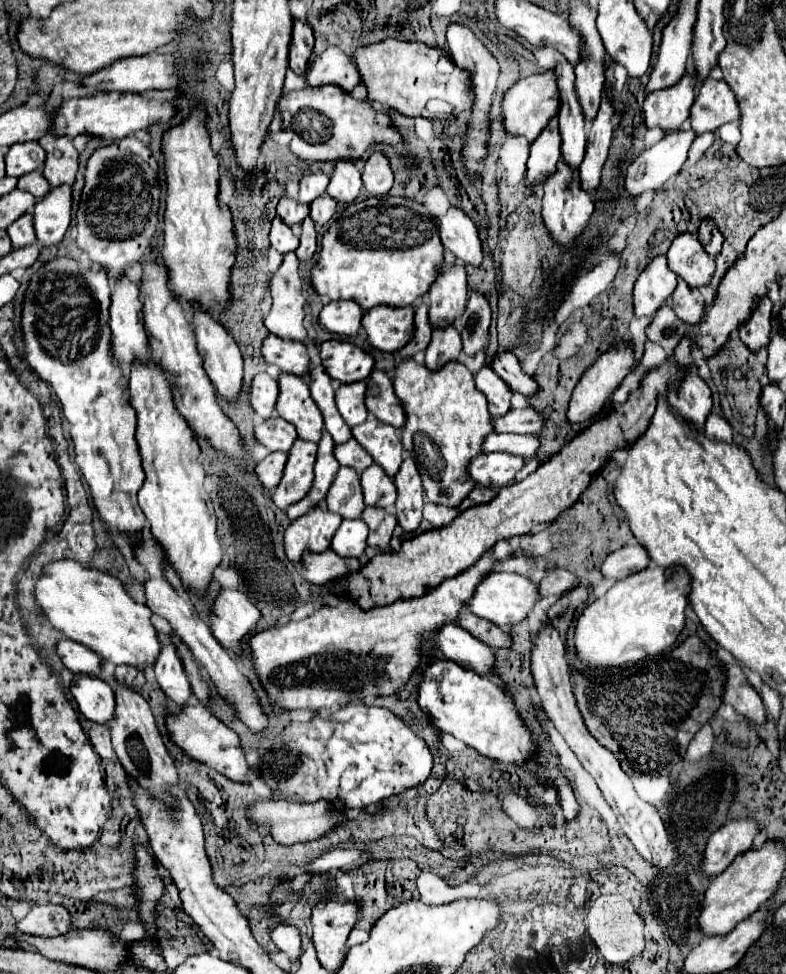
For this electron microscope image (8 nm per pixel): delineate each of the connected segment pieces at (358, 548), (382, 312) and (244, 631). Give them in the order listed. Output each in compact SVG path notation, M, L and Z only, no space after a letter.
M342 520L342 526L332 540L332 550L342 558L360 556L368 546L366 536L368 528L364 520Z
M388 304L372 308L364 314L362 326L370 346L396 352L414 336L414 308L392 308Z
M224 588L210 614L214 638L234 654L242 654L244 638L248 638L260 622L260 610L238 590Z

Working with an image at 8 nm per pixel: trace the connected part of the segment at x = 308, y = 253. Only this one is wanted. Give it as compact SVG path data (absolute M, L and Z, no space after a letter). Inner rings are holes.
M306 218L302 222L302 236L300 236L300 246L296 250L296 256L300 260L310 260L316 252L316 230L312 218Z

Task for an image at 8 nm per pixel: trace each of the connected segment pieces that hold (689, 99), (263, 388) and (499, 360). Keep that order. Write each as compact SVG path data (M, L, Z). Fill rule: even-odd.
M688 72L674 88L652 92L644 102L644 120L648 128L662 128L666 134L678 130L690 116L694 102L694 74Z
M260 372L250 390L250 404L262 418L272 418L278 400L278 382L270 378L266 372Z
M500 352L492 360L492 370L512 388L512 392L520 392L522 396L534 396L538 392L538 382L522 372L520 362L512 352Z

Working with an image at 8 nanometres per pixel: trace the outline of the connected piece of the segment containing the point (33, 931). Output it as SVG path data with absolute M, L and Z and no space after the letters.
M40 904L40 906L34 906L16 926L22 934L52 938L68 932L70 914L62 906Z

